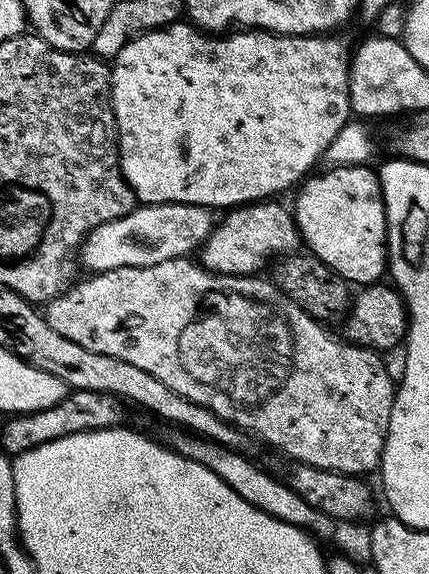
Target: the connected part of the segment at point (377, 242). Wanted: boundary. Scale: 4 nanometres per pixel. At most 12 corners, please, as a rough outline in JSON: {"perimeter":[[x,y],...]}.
{"perimeter":[[324,168],[295,191],[296,227],[360,288],[388,265],[380,175]]}

